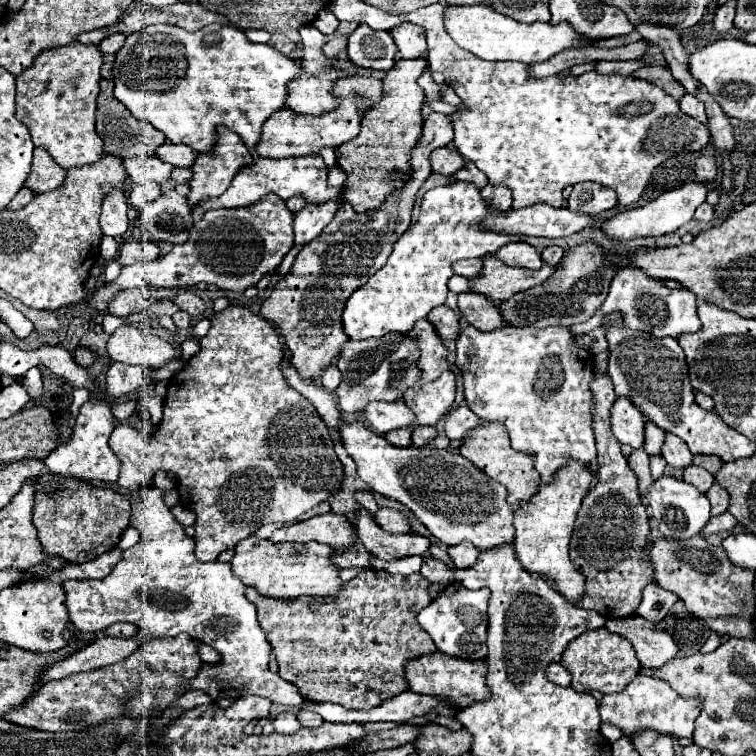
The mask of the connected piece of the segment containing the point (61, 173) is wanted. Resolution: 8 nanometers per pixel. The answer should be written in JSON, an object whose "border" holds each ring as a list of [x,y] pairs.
{"border":[[[37,147],[33,153],[33,167],[25,185],[37,193],[45,193],[57,189],[65,181],[65,175],[67,171],[59,167],[45,149]]]}

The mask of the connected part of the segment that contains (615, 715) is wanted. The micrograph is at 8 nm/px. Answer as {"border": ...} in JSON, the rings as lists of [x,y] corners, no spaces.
{"border":[[[639,673],[621,693],[605,695],[599,703],[599,713],[603,723],[619,727],[625,737],[635,735],[637,731],[641,731],[641,727],[651,727],[661,735],[691,737],[695,719],[699,715],[699,705],[693,699],[683,699],[681,695],[677,695],[677,691],[669,687],[669,683]]]}

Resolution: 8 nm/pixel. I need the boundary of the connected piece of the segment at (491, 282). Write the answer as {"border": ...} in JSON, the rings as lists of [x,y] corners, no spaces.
{"border":[[[493,255],[485,257],[483,271],[477,279],[469,279],[469,291],[479,291],[487,295],[495,305],[499,305],[503,299],[509,299],[513,293],[527,291],[535,285],[545,283],[553,271],[557,271],[557,265],[543,263],[541,269],[529,271],[523,267],[509,267],[497,261]]]}

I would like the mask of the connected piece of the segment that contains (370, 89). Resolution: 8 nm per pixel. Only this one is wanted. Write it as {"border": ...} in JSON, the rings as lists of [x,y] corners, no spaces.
{"border":[[[339,77],[333,83],[333,95],[341,99],[341,107],[337,111],[329,111],[325,115],[293,115],[287,107],[275,111],[265,123],[261,131],[261,141],[257,145],[257,153],[269,159],[285,159],[285,157],[307,157],[319,155],[325,147],[339,147],[345,141],[351,141],[359,135],[359,125],[363,117],[363,107],[371,109],[381,101],[381,81],[371,77]]]}

